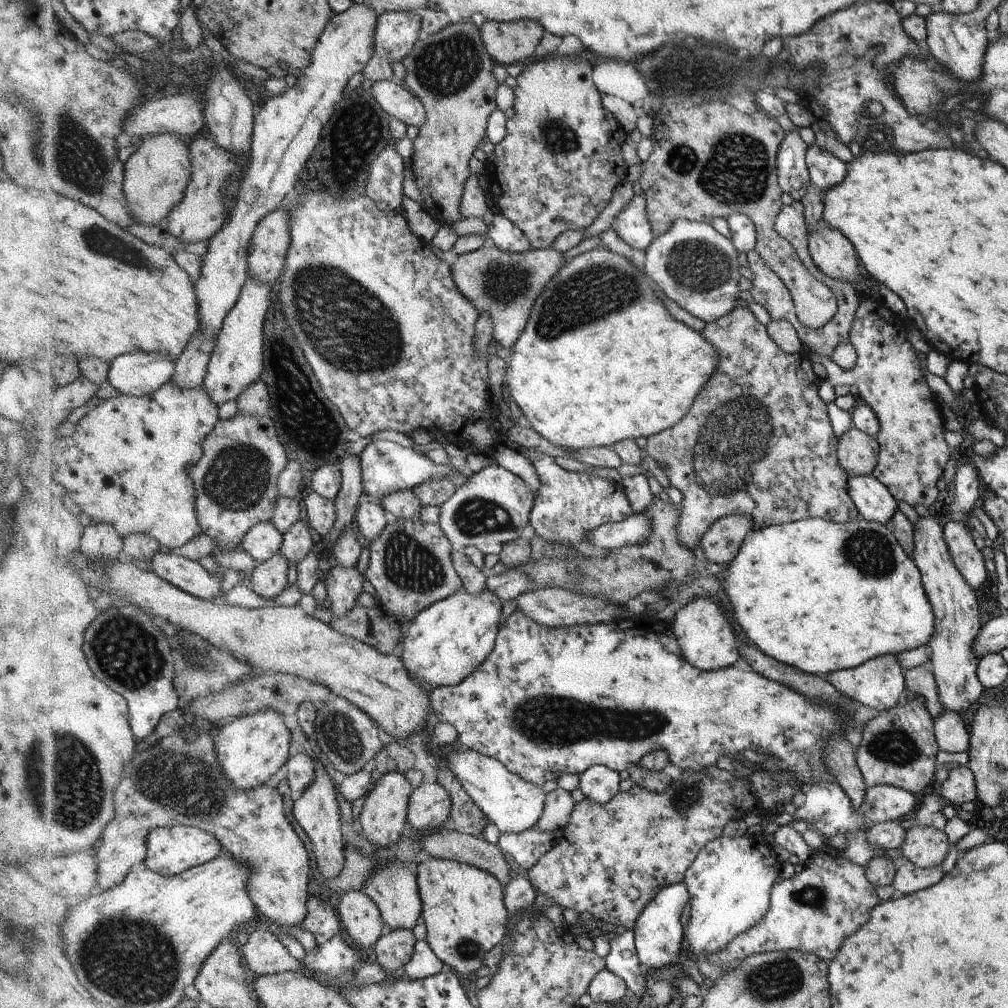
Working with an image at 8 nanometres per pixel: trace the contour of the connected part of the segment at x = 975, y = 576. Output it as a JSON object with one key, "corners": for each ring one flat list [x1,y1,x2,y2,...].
{"corners":[[950,519,946,522,948,548,953,561,963,577,976,592,981,592,982,584,986,580,986,567,981,550,974,543,973,527,965,525,962,521]]}

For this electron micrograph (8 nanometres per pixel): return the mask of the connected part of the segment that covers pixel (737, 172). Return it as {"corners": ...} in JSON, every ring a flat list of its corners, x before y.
{"corners":[[720,101,700,106,664,103,652,117,654,150,642,162,639,182,647,200,647,215,654,234,663,235,679,218,710,223,716,216,726,219,735,212,746,214,757,230,754,250,788,287,798,320,813,329,825,325,837,311,834,293,810,274,791,242,782,238,775,229,775,222,785,206,780,197,783,189,778,175,778,152,784,140,784,130,778,120,772,120,764,110,748,115,730,103]]}

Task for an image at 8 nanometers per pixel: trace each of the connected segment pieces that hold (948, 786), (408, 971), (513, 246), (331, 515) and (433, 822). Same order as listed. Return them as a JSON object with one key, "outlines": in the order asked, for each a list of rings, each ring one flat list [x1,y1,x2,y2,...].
{"outlines":[[[960,765,951,770,946,781,936,787,948,804,972,803,978,794,974,772,967,765]],[[416,940,415,953,412,954,411,961,404,966,398,975,386,977,380,986,394,984,396,980,424,980,443,971,446,966,440,962,440,958,431,950,431,946,424,940]],[[498,213,488,226,490,238,494,246,509,253,523,253,532,249,528,237,504,215]],[[313,491,301,495,301,498,304,501,304,512,307,514,308,526,325,538,336,522,334,502]],[[438,782,422,783,411,795,408,804,408,823,413,830,432,833,449,817,451,794]]]}

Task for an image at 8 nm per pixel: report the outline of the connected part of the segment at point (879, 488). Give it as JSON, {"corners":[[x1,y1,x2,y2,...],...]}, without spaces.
{"corners":[[873,474,848,478,847,493,867,521,885,525,898,509,892,493]]}

